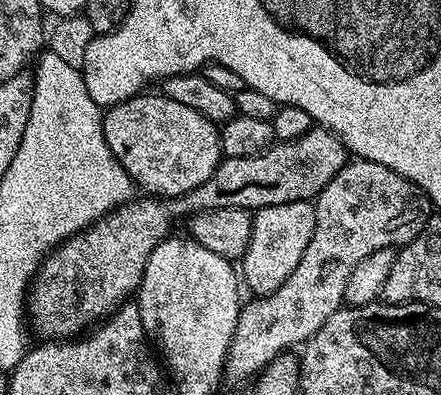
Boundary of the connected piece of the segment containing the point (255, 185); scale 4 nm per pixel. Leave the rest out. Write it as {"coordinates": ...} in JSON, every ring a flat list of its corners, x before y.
{"coordinates":[[315,126,309,132,298,136,294,140,275,142,269,148,252,158,225,157,221,164,212,170,208,182,200,182,192,190,188,190,182,196,170,199,162,198,135,198,119,208,109,212,108,215,99,218,82,232,70,236,57,248,50,249,46,253,37,273,28,285,28,324,43,341,68,340,77,338,87,330,106,319,119,308,127,303,137,293,138,285,142,283,144,266,148,266,148,258,152,250,162,240,171,235,170,223,174,215,185,217,195,212,207,212,213,208,248,208,257,210,268,206,280,206,288,202,300,202,301,200,313,201,340,174,340,170,348,163,348,149,340,137,334,135,328,128]]}

